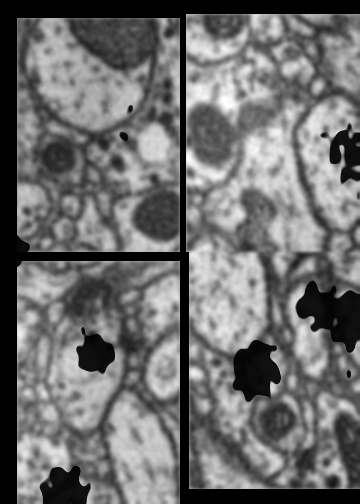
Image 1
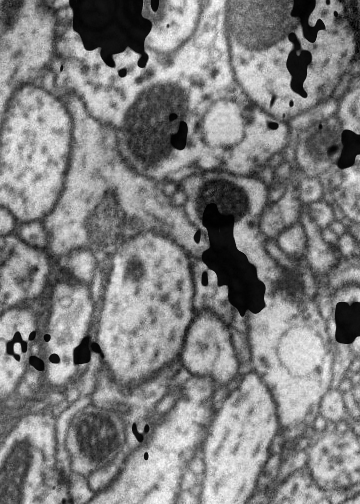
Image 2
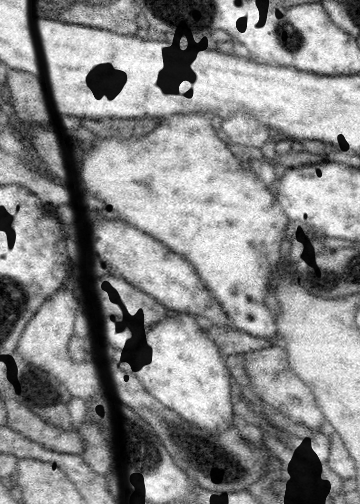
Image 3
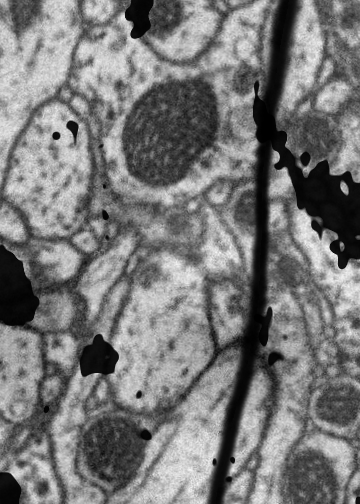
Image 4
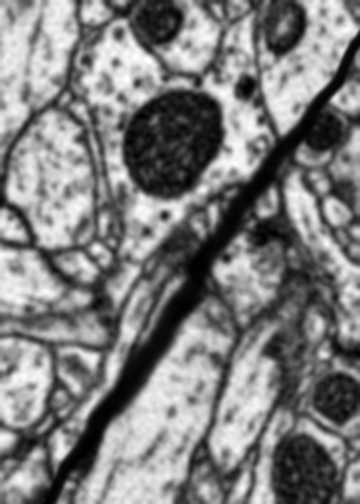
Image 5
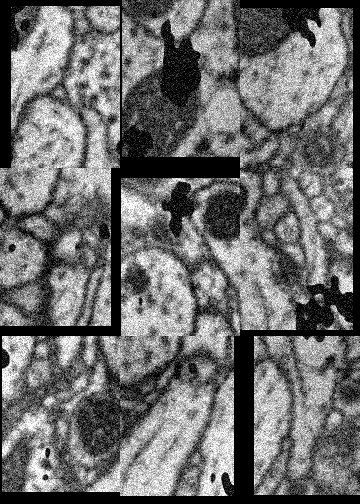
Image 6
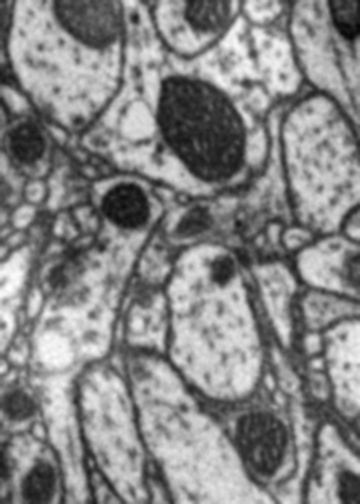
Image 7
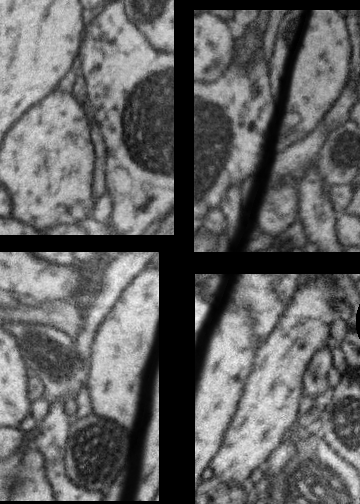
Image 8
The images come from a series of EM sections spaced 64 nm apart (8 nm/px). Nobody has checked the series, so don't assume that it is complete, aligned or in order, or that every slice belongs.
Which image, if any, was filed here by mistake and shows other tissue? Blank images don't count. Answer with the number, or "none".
3

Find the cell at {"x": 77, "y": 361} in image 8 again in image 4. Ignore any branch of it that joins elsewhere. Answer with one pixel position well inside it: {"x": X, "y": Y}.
{"x": 61, "y": 349}

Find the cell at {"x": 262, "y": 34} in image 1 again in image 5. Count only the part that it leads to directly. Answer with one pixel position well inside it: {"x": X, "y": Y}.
{"x": 93, "y": 11}

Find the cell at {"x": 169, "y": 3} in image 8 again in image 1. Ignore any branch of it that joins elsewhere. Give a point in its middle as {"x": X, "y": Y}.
{"x": 209, "y": 23}

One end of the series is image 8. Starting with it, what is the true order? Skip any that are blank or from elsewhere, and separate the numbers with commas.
8, 5, 4, 7, 6, 2, 1

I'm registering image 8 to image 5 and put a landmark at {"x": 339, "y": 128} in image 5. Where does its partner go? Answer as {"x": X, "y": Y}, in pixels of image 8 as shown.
{"x": 357, "y": 145}

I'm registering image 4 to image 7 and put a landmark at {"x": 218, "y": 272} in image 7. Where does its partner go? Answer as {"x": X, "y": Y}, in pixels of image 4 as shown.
{"x": 154, "y": 274}

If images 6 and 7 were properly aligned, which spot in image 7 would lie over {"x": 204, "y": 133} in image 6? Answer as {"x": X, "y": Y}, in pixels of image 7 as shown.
{"x": 157, "y": 145}

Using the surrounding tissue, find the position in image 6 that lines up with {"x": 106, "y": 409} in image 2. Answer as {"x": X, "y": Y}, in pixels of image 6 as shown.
{"x": 108, "y": 397}

